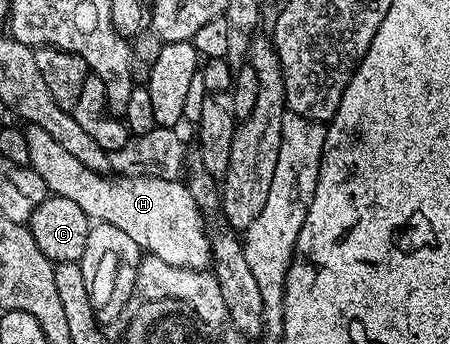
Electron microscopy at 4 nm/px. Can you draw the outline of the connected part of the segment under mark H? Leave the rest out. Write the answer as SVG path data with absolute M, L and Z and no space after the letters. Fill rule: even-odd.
M29 126L24 129L24 134L28 167L43 178L52 195L71 198L71 202L79 205L79 210L83 210L90 221L123 230L123 234L128 234L140 246L142 253L163 258L163 262L170 266L202 270L210 267L213 245L207 232L205 236L206 217L195 198L191 198L186 183L180 179L102 174L88 169L70 151L63 150L47 131Z

